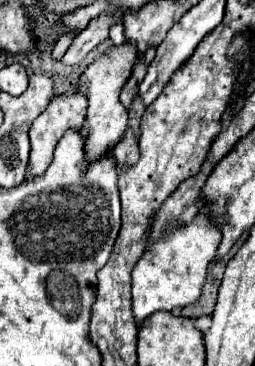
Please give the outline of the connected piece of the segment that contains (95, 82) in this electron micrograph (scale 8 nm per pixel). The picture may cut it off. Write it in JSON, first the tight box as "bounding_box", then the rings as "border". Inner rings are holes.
{"bounding_box":[76,42,138,164],"border":[[[126,42],[122,46],[112,46],[104,56],[100,56],[96,62],[92,62],[84,70],[84,74],[78,78],[76,92],[84,94],[90,104],[88,116],[86,116],[88,138],[84,142],[84,156],[90,164],[100,160],[102,156],[108,156],[112,152],[112,146],[116,146],[122,140],[122,136],[128,128],[128,110],[120,104],[120,90],[132,72],[136,56],[138,56],[138,52],[130,42]]]}

